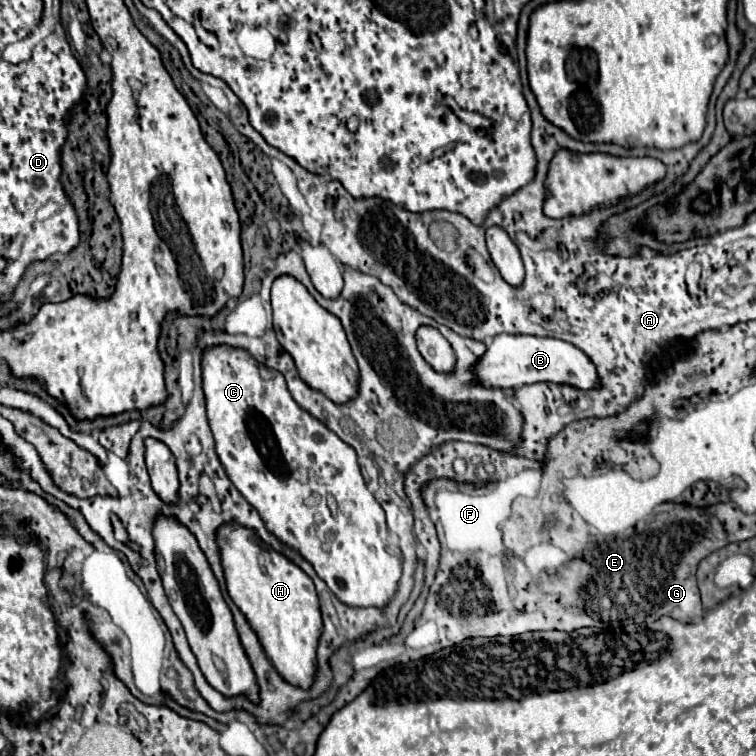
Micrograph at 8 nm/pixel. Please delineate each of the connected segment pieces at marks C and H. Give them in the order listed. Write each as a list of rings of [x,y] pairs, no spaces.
[[[227,344],[205,348],[201,366],[209,424],[221,464],[237,490],[255,506],[267,530],[299,550],[341,602],[385,606],[401,578],[401,550],[387,540],[385,512],[365,486],[355,450],[293,400],[281,372],[259,364],[247,350]]]
[[[221,524],[217,530],[217,546],[225,570],[227,592],[249,618],[253,630],[257,630],[265,654],[269,654],[269,660],[287,682],[309,686],[317,672],[315,650],[323,628],[313,580],[287,556],[267,546],[253,528],[243,524]]]

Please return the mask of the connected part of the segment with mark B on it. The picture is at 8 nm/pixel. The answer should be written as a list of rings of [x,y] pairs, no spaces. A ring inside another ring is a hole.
[[[497,334],[487,352],[471,366],[473,382],[485,388],[517,388],[533,382],[555,382],[571,384],[583,390],[599,386],[597,370],[589,358],[573,344],[557,338],[541,338],[527,334]]]

